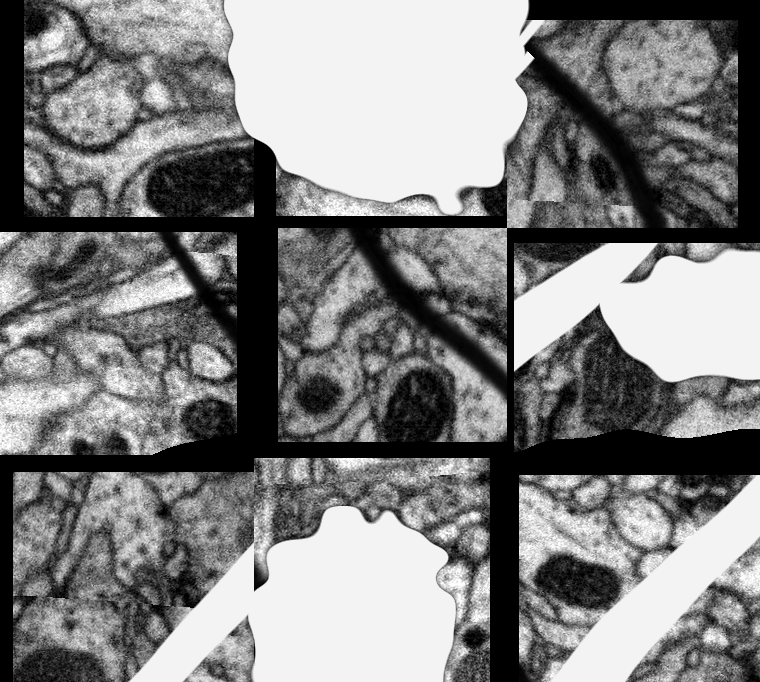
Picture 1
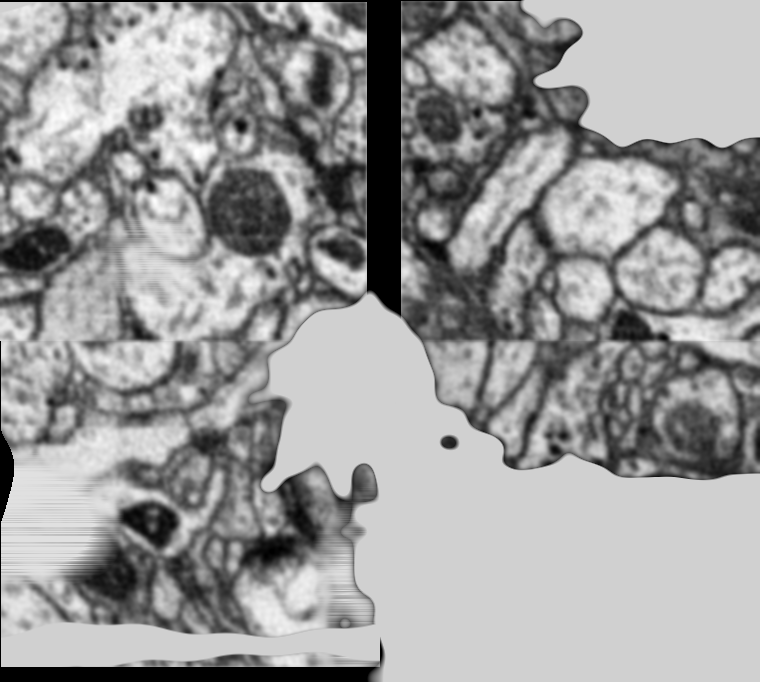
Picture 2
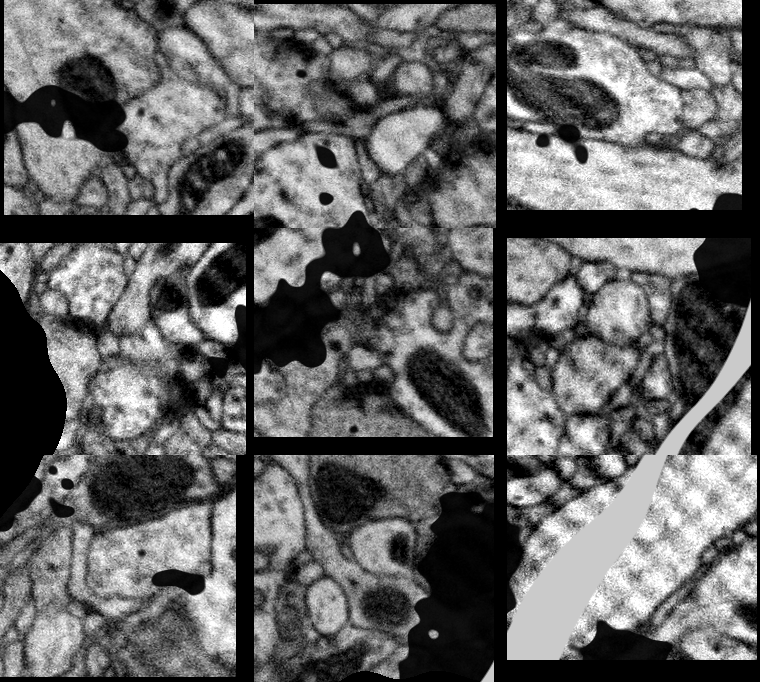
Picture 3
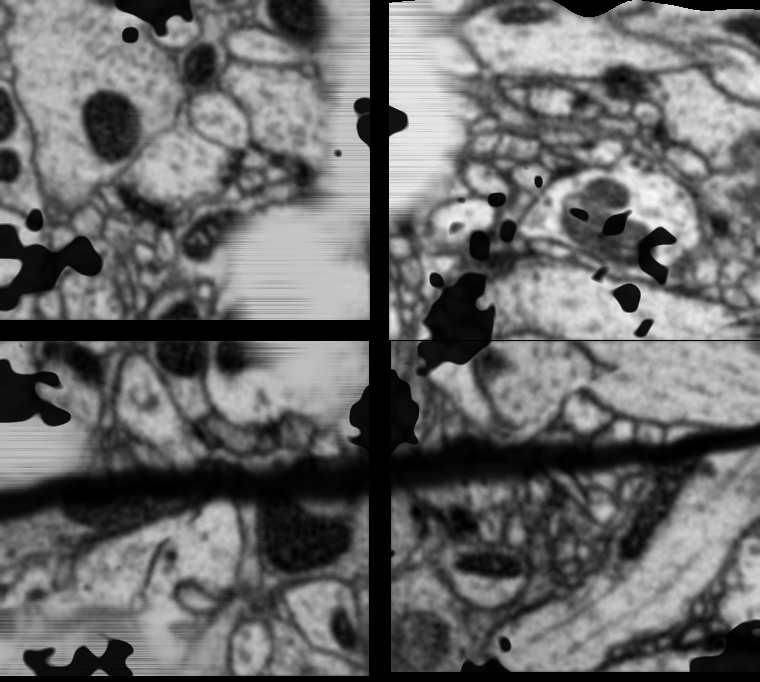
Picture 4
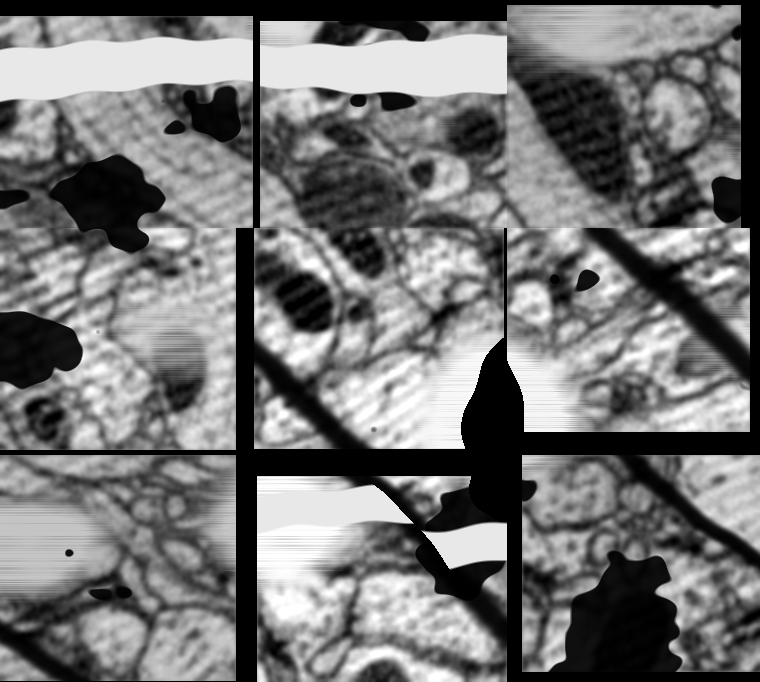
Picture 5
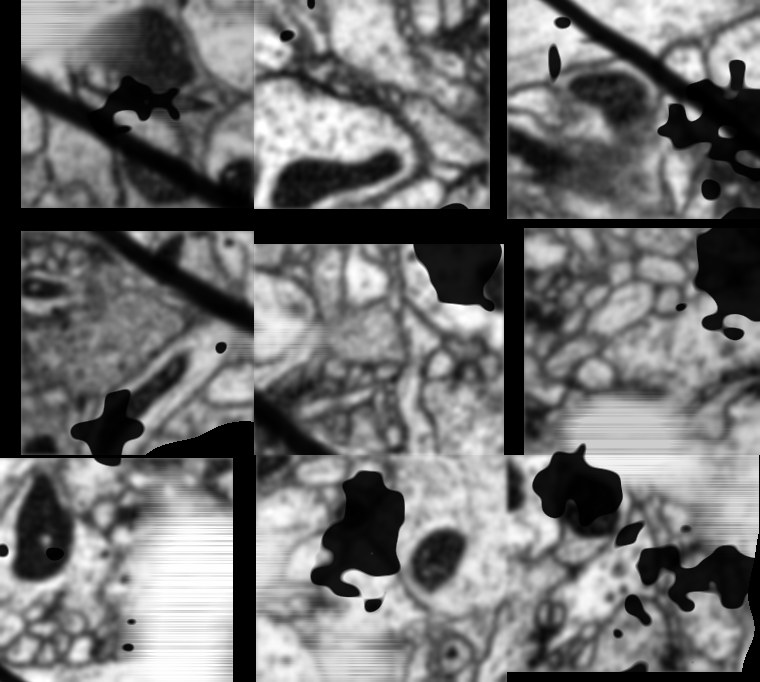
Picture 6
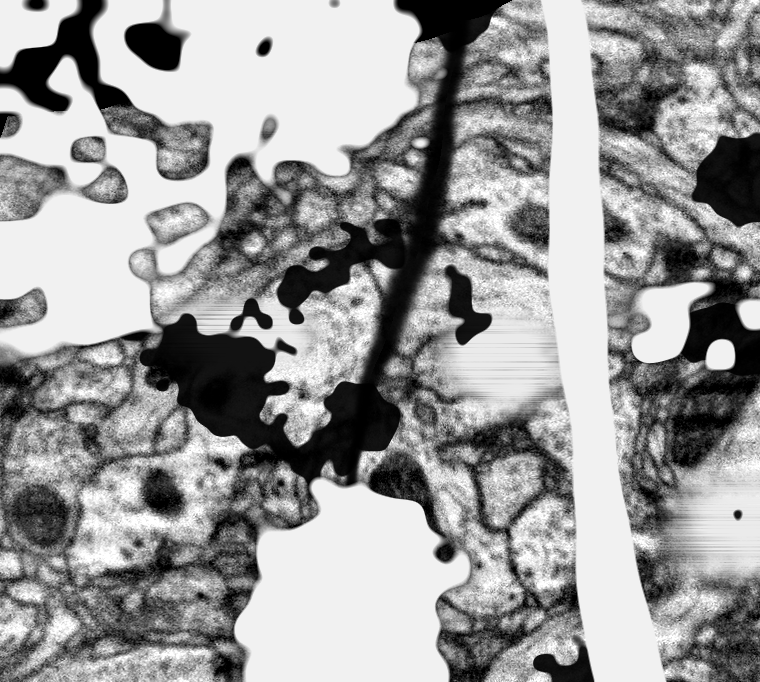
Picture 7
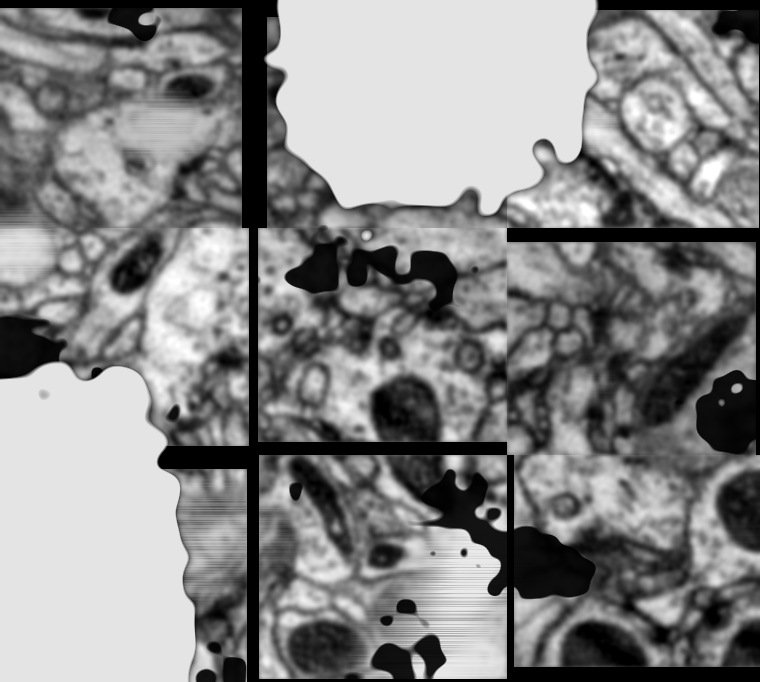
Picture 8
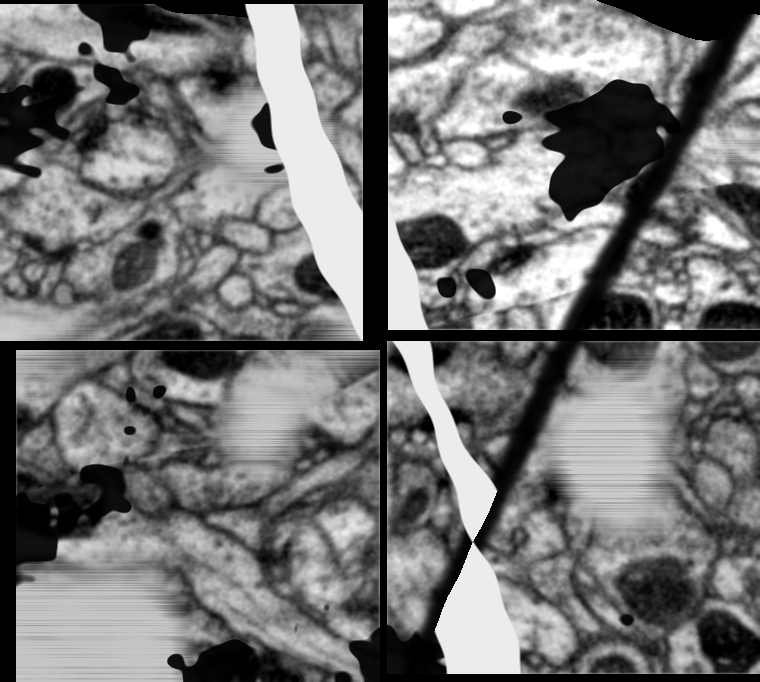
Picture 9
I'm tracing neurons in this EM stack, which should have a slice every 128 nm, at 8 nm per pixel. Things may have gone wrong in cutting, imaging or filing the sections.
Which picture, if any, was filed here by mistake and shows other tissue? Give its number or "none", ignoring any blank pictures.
2

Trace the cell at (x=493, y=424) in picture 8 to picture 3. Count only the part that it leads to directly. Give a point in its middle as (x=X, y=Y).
(x=589, y=370)

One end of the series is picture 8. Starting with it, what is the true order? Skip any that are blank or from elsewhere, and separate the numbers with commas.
8, 7, 5, 3, 4, 6, 1, 9

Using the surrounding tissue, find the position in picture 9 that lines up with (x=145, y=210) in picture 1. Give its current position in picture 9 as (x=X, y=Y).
(x=106, y=524)

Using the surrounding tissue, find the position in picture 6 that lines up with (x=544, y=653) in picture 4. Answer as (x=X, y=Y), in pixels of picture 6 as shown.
(x=471, y=117)

